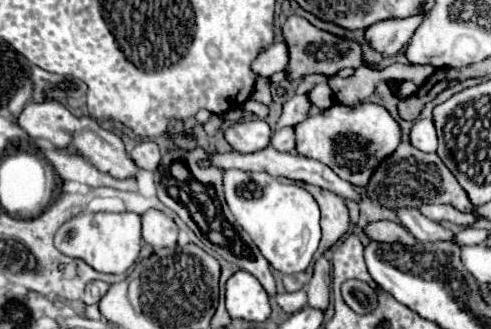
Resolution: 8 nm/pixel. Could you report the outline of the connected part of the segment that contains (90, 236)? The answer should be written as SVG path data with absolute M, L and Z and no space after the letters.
M81 213L55 233L55 245L67 257L83 259L101 273L125 273L141 249L141 217L137 213Z

